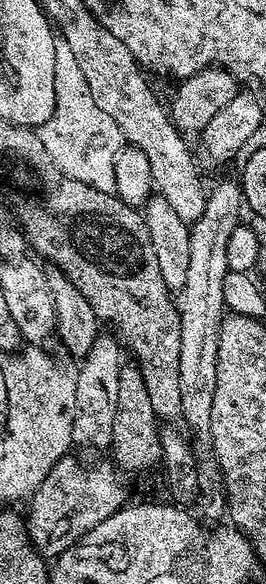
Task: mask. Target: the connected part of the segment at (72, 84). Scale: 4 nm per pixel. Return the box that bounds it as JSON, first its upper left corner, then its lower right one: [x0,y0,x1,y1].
[37,36,125,194]

